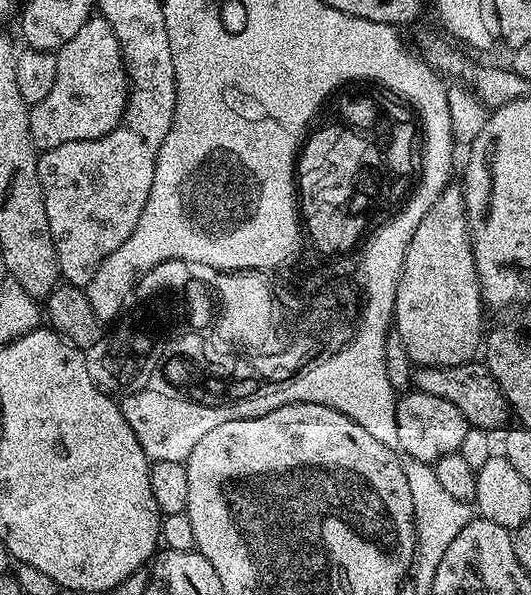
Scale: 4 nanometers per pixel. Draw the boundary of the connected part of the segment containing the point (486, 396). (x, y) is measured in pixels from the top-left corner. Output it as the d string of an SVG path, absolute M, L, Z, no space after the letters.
M473 360L453 366L416 366L412 372L410 386L418 392L426 392L426 396L450 400L450 404L454 404L454 408L462 412L469 427L492 432L495 431L495 426L503 427L509 421L509 404L483 361Z

